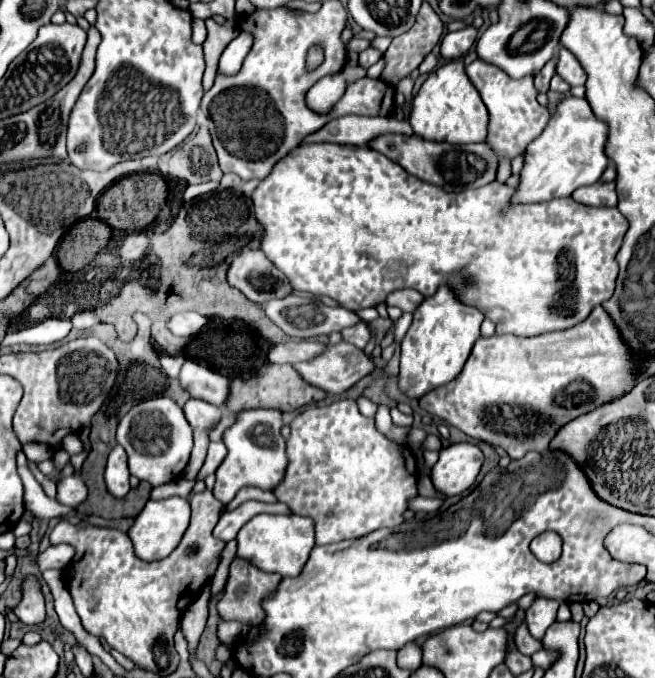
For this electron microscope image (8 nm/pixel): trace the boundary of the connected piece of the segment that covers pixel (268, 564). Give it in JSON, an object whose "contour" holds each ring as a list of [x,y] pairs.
{"contour":[[[255,515],[237,535],[237,555],[255,563],[255,567],[267,573],[279,573],[283,577],[297,577],[303,569],[311,549],[315,547],[313,521],[301,515]]]}

